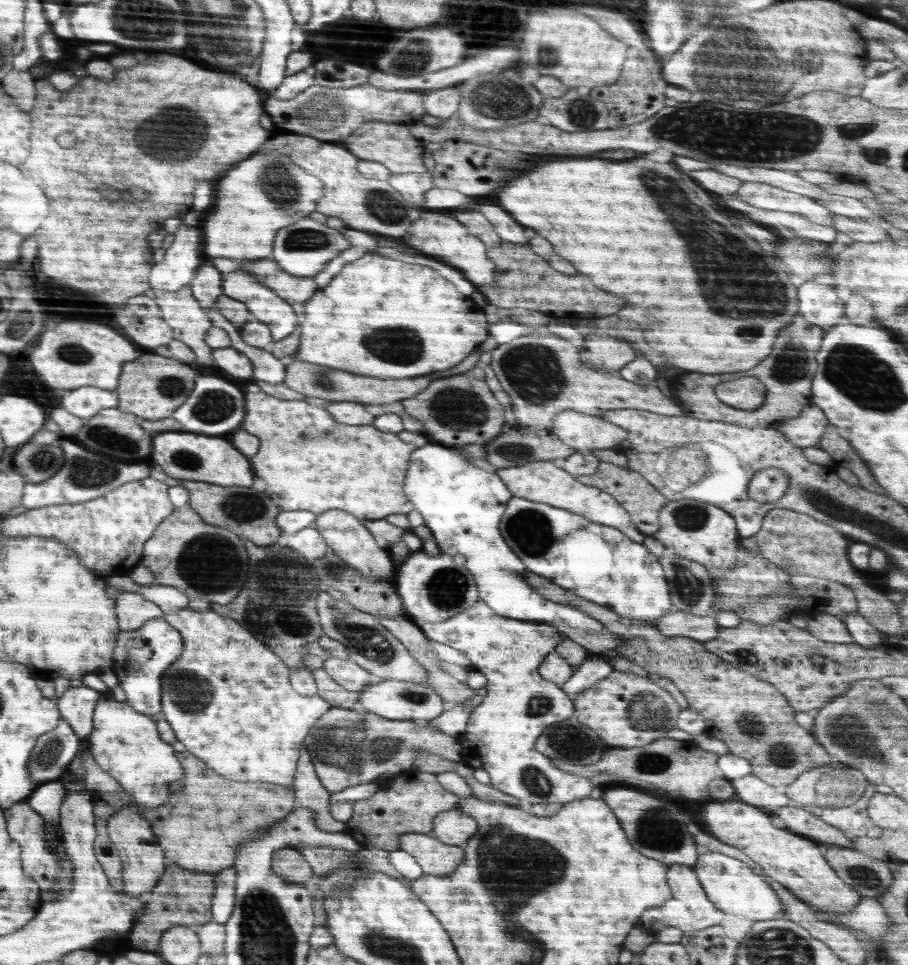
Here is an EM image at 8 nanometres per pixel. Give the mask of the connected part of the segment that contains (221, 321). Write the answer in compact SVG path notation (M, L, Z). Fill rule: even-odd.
M212 308L206 312L206 316L210 318L212 326L218 326L218 328L224 328L228 334L230 334L230 340L232 340L232 348L244 352L250 363L253 365L252 378L254 380L261 380L269 382L270 384L280 384L285 379L285 372L287 362L274 358L270 352L266 350L260 350L260 348L254 348L254 346L248 346L244 344L244 340L240 340L240 330L234 328L226 318L220 316L218 308Z

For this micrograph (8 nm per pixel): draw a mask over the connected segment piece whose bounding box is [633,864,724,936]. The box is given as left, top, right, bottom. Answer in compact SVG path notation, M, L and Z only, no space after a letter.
M672 864L668 865L666 870L666 882L668 889L671 890L670 900L663 902L661 905L646 909L635 922L634 927L640 927L641 931L651 932L653 936L667 926L674 926L683 932L701 931L719 925L724 918L724 911L719 911L708 900L707 894L702 889L692 867Z

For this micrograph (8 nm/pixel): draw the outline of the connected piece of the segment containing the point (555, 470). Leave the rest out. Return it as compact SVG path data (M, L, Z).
M558 461L529 462L513 468L498 469L496 473L513 496L578 513L595 523L617 528L637 543L642 543L646 537L632 524L629 512L611 494L578 482L559 467Z

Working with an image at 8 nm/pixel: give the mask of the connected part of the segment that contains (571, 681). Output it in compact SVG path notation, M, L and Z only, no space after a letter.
M590 654L579 666L572 676L560 685L561 689L571 698L582 692L585 688L594 686L598 681L604 680L614 669L601 655Z

